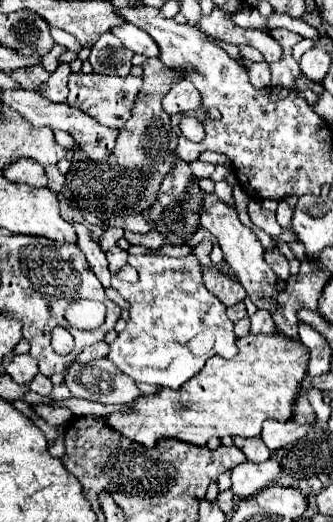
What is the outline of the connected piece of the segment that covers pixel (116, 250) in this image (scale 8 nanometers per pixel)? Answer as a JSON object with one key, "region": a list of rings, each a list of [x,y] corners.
{"region":[[[114,246],[114,248],[110,248],[106,252],[106,256],[108,256],[108,262],[110,262],[110,272],[116,274],[126,264],[126,260],[128,260],[130,254],[126,250],[122,250],[120,246]]]}

